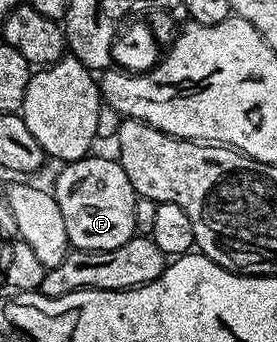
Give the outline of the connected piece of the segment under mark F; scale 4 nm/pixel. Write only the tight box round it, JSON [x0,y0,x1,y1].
[51,154,139,251]

